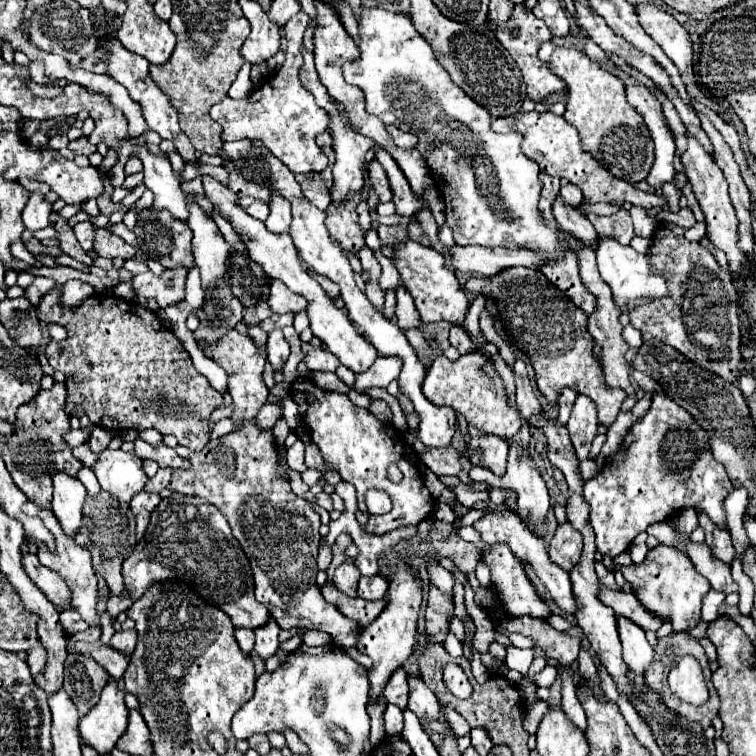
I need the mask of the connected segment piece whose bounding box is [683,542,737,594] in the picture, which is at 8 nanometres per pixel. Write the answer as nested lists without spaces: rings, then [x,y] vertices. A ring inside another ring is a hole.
[[[685,542],[683,544],[689,560],[693,562],[695,570],[705,576],[709,580],[709,584],[717,590],[717,592],[725,592],[725,594],[731,594],[731,592],[737,592],[737,584],[735,580],[731,578],[731,568],[717,560],[711,552],[711,548],[701,542],[701,544],[695,544],[695,542]]]

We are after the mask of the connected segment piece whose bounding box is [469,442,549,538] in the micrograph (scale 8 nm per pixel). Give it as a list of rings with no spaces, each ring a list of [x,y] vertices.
[[[511,444],[509,446],[509,458],[507,458],[507,472],[505,476],[496,476],[489,469],[473,466],[469,471],[469,476],[474,482],[485,481],[492,488],[511,488],[517,492],[517,502],[521,510],[523,524],[533,530],[537,536],[545,538],[547,536],[547,512],[549,512],[549,494],[543,476],[539,474],[533,458],[529,456],[529,450],[523,444]]]

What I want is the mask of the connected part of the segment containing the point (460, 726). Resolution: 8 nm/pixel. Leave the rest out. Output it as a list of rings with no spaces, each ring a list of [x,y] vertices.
[[[441,706],[441,710],[443,710],[443,714],[445,714],[445,720],[453,726],[455,736],[465,736],[465,734],[471,732],[467,720],[465,720],[459,712],[455,712],[451,706]]]

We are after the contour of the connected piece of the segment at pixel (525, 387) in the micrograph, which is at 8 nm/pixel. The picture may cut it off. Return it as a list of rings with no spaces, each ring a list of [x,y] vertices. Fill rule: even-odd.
[[[514,373],[514,377],[516,384],[516,404],[520,409],[521,415],[526,420],[529,420],[531,416],[542,413],[543,408],[533,393],[529,379],[516,373]]]

